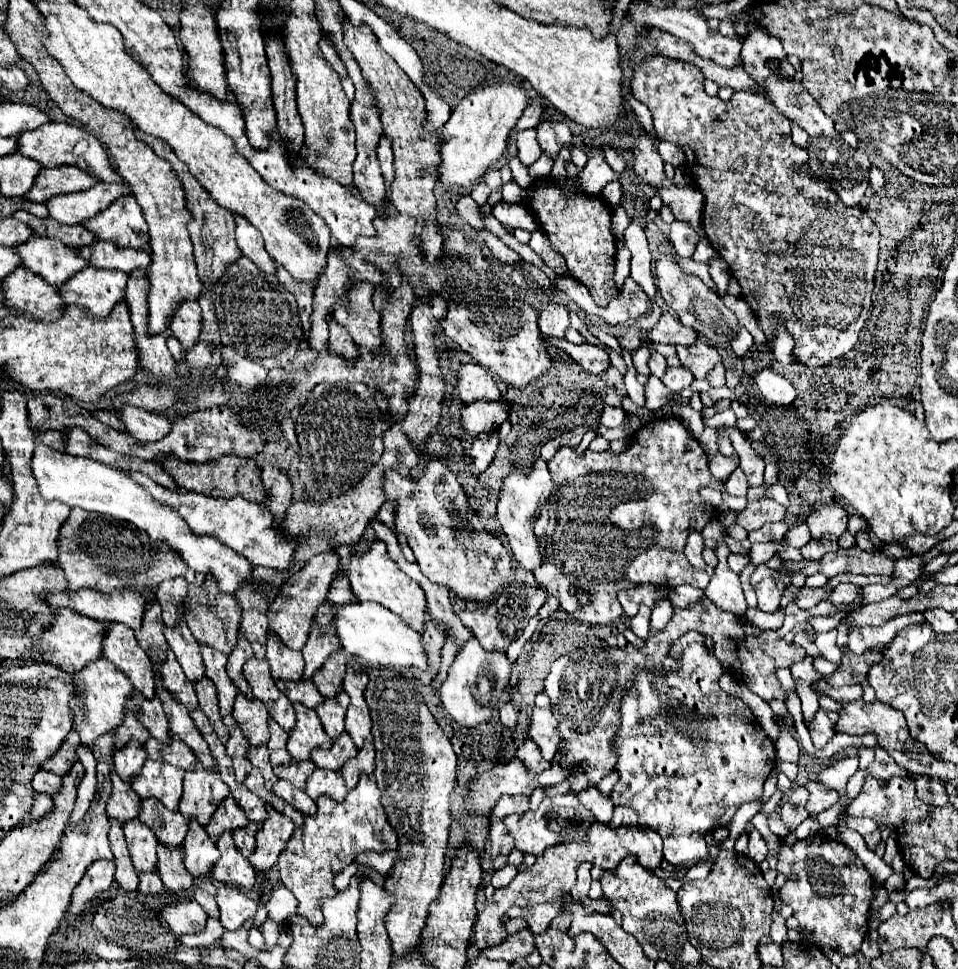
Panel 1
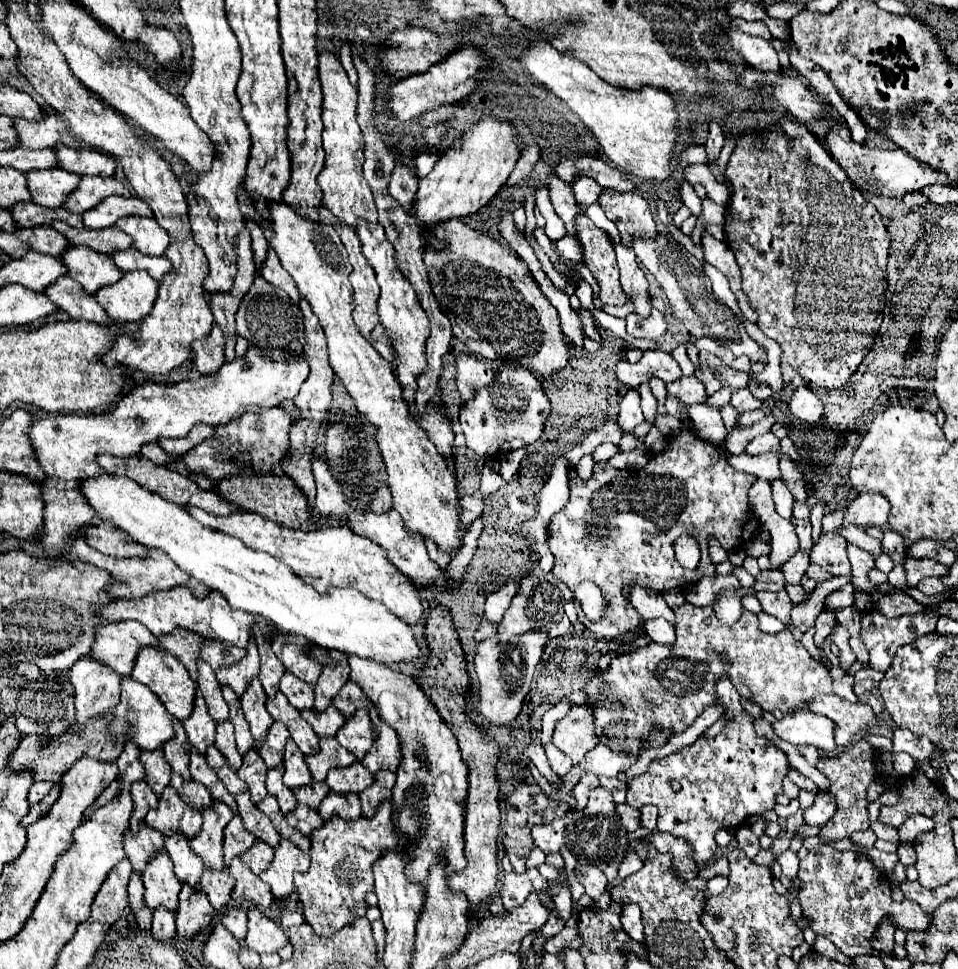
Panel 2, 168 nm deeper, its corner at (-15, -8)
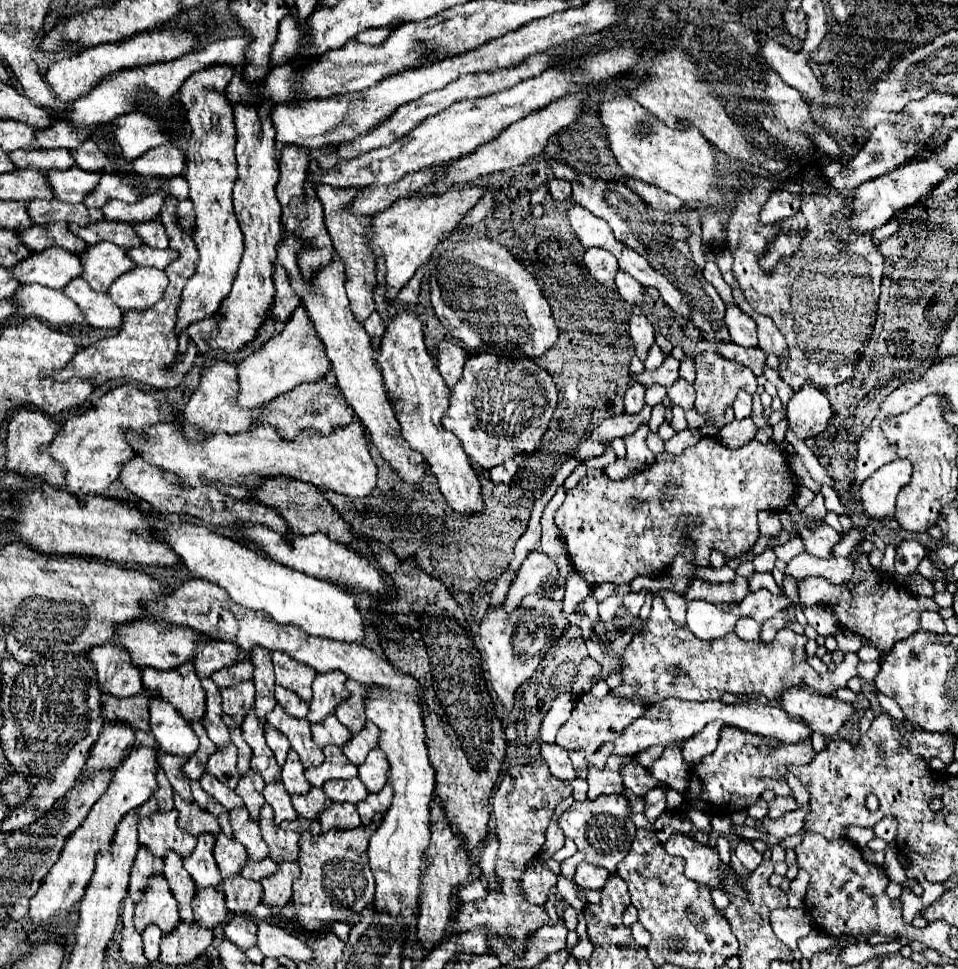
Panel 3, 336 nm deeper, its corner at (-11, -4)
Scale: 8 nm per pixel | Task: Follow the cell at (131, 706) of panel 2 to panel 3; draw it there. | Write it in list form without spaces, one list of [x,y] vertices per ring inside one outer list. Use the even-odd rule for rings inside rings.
[[[158,697],[148,699],[148,709],[150,733],[154,735],[158,749],[164,753],[190,757],[198,747],[198,739],[190,729],[190,723],[182,715],[178,715],[170,703]]]

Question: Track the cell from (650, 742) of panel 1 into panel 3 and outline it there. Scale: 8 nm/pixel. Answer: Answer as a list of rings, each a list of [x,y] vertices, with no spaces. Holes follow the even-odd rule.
[[[722,727],[720,731],[720,741],[718,741],[718,747],[714,753],[702,757],[700,763],[692,765],[690,767],[690,781],[688,781],[688,787],[684,791],[684,801],[682,801],[682,807],[680,811],[686,811],[686,809],[702,809],[706,815],[730,815],[730,813],[736,813],[736,811],[742,811],[742,809],[748,809],[750,805],[756,803],[756,799],[766,791],[766,789],[772,789],[776,795],[790,796],[790,787],[786,785],[784,781],[784,773],[788,769],[788,765],[804,765],[804,763],[810,763],[812,761],[812,755],[816,755],[812,751],[812,743],[772,743],[772,739],[760,739],[760,735],[752,735],[752,733],[744,733],[736,727]],[[780,771],[782,773],[782,779],[780,781],[774,781],[772,775]]]

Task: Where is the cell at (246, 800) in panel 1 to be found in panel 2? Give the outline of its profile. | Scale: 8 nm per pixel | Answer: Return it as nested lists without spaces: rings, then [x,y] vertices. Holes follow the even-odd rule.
[[[244,791],[244,793],[238,793],[236,795],[236,805],[238,805],[238,813],[242,817],[242,823],[246,827],[246,831],[250,831],[256,839],[278,847],[280,843],[280,835],[276,833],[276,829],[272,827],[270,819],[258,809],[258,807],[252,807],[252,801],[250,801],[250,795]]]

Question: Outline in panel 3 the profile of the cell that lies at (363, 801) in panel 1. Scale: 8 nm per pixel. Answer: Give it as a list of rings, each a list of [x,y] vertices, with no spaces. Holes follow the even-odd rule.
[[[376,813],[370,825],[354,829],[332,829],[328,833],[312,835],[300,833],[298,865],[302,875],[294,881],[292,901],[298,909],[298,921],[308,931],[330,929],[336,921],[352,921],[352,915],[374,901],[374,879],[368,867],[368,839],[380,825],[382,815]]]

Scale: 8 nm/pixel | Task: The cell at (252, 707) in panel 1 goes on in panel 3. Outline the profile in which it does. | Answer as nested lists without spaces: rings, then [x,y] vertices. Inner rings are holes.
[[[266,727],[266,743],[274,751],[274,757],[276,757],[278,765],[282,767],[284,765],[284,759],[286,759],[286,753],[290,749],[288,737],[282,735],[282,731],[278,731],[276,727]]]

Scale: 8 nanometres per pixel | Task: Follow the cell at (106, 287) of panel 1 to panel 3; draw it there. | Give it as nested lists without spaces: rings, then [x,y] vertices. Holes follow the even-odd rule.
[[[134,267],[112,283],[108,295],[122,311],[146,311],[160,301],[166,285],[168,277],[164,271],[152,267]]]

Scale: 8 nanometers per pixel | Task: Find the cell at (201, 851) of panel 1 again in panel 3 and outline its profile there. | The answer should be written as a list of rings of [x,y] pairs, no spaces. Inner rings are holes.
[[[214,887],[198,889],[192,899],[192,909],[194,909],[194,921],[204,927],[210,927],[210,929],[224,923],[228,917],[226,899],[224,899],[222,891],[218,891]]]

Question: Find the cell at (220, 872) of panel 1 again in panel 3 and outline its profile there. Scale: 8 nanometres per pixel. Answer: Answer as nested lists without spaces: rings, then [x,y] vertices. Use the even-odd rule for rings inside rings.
[[[232,875],[224,879],[218,887],[226,895],[226,907],[234,913],[252,911],[262,903],[262,885],[242,875]]]

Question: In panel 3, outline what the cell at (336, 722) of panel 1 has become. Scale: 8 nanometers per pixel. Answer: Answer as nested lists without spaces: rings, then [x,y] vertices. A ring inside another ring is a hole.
[[[364,723],[362,731],[352,733],[352,739],[342,747],[344,755],[346,755],[354,765],[364,763],[368,751],[378,745],[378,733],[380,733],[380,731],[376,731],[374,723]]]

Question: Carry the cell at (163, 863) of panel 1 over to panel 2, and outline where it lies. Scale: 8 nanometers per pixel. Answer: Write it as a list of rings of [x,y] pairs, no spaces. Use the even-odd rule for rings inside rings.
[[[190,885],[182,887],[180,907],[176,911],[176,933],[180,939],[192,939],[196,933],[204,931],[214,915],[216,911],[202,891],[194,891]]]

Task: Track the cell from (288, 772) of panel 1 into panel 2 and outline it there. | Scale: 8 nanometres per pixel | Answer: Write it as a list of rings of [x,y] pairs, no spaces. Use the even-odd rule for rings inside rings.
[[[320,781],[320,783],[310,783],[310,785],[300,787],[300,789],[294,791],[298,803],[304,803],[304,805],[314,807],[314,809],[318,809],[320,801],[322,801],[328,793],[330,793],[330,787],[328,787],[324,781]]]

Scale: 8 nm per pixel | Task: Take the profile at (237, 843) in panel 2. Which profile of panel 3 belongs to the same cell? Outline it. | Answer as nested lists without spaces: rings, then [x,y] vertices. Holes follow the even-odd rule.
[[[224,831],[216,835],[216,845],[214,845],[214,859],[218,863],[220,875],[222,877],[232,877],[240,873],[240,867],[244,867],[248,855],[242,843],[238,843],[234,837],[226,837]]]

